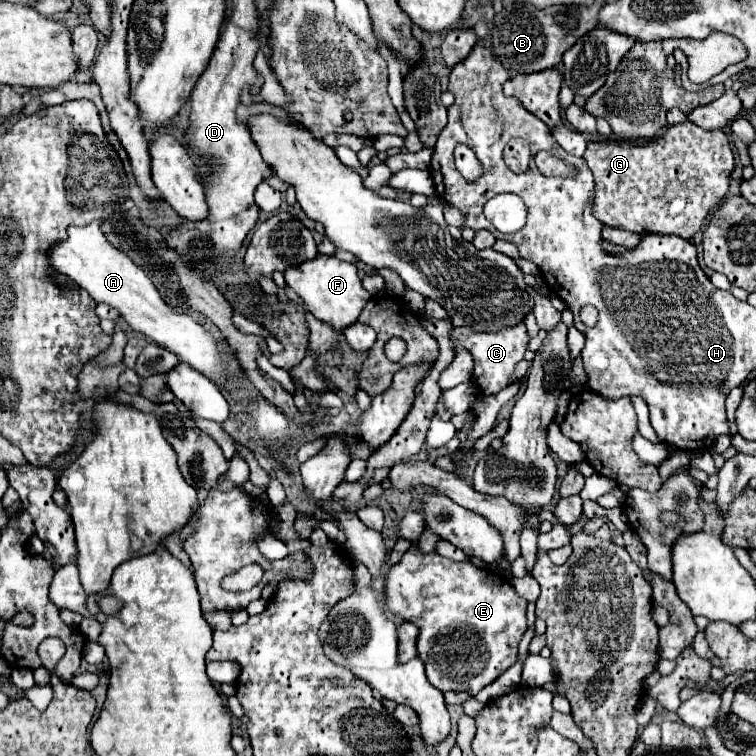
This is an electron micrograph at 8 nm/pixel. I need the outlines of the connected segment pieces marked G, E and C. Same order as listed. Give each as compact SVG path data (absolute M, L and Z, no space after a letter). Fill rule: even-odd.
M691 121L669 127L653 141L615 141L593 137L587 143L585 161L595 177L593 213L609 227L631 233L661 233L691 239L705 217L717 207L733 173L733 153L723 131L705 131ZM655 185L665 185L655 195Z
M411 547L397 565L393 565L385 577L385 591L383 591L383 597L385 597L385 607L387 611L391 611L395 617L403 619L403 621L409 621L413 625L419 627L419 635L417 635L417 655L419 659L423 661L425 665L425 673L427 673L427 679L433 687L437 687L439 691L465 691L469 695L477 695L483 687L487 687L489 683L493 683L503 671L507 671L515 661L517 661L517 645L527 629L527 619L525 619L525 609L527 609L527 599L519 597L513 589L513 585L509 583L507 577L503 577L501 573L493 571L493 569L481 569L481 567L475 567L471 561L451 561L447 557L441 557L439 553L423 553L415 547Z
M515 325L511 329L499 329L499 333L479 333L479 331L473 331L467 327L455 327L451 331L451 349L457 351L457 347L461 347L471 353L473 363L475 363L473 383L477 385L477 389L483 395L493 395L509 385L511 373L513 373L515 365L523 359L529 339L531 337L529 337L525 325Z

